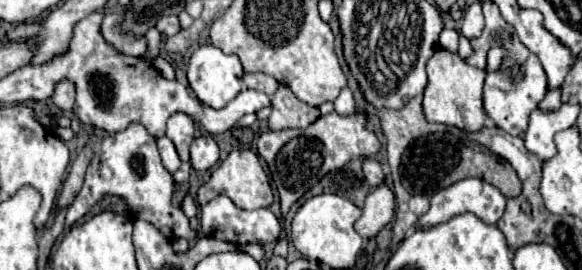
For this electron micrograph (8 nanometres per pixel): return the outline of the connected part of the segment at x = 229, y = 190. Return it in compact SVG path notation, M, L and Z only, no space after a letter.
M238 148L238 150L232 150L228 154L228 158L212 172L210 180L204 182L198 192L196 192L196 202L198 206L204 206L208 204L212 198L216 196L228 196L238 208L244 208L244 210L256 210L256 208L268 208L272 204L272 188L270 188L270 182L268 182L268 176L258 160L258 156L248 150L248 148Z

